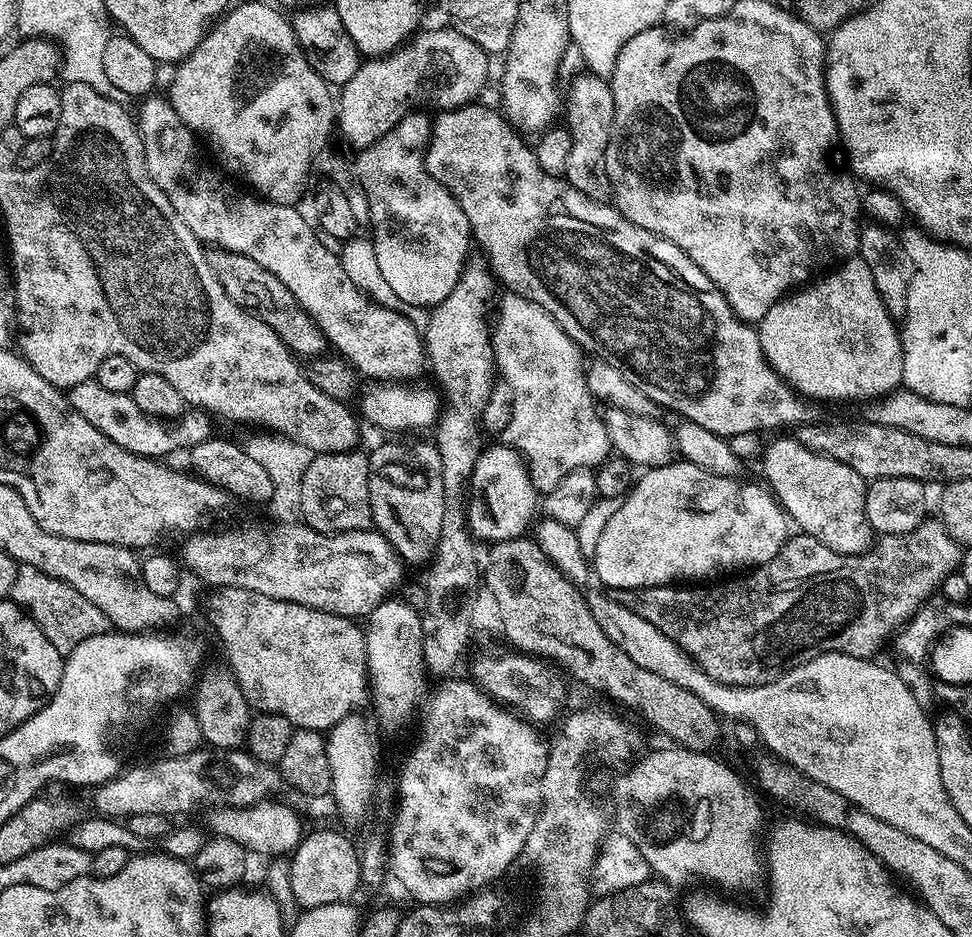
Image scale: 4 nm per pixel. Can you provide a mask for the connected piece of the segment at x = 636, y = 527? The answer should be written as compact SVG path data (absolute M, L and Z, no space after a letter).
M673 462L671 464L667 464L666 466L662 466L661 468L649 468L641 476L644 477L642 477L641 480L639 477L639 479L637 479L635 483L631 485L628 495L623 497L619 509L615 511L614 516L610 518L610 522L608 522L606 525L606 530L604 530L602 533L602 538L599 539L597 554L594 559L594 571L596 573L597 581L599 581L599 583L603 585L605 589L611 590L613 588L662 588L665 586L675 585L677 582L704 582L707 581L704 580L707 578L707 576L716 576L712 578L720 578L723 577L725 574L736 574L739 573L741 570L751 570L753 568L760 567L761 564L768 564L770 562L770 558L774 558L775 556L777 556L777 554L779 554L782 550L782 546L788 540L788 537L790 535L790 521L784 509L781 508L780 503L776 501L776 497L772 495L771 491L769 491L767 487L761 486L761 488L759 488L759 486L756 484L739 484L739 479L730 476L719 476L718 474L710 474L706 470L702 470L698 466L694 466L693 464L687 462Z

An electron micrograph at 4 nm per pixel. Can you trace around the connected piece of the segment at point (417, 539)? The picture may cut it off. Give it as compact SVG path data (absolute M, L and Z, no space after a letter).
M392 438L389 444L380 444L370 452L368 462L368 489L370 490L370 510L375 531L381 532L390 542L392 549L402 560L416 564L433 559L436 544L440 541L442 518L446 510L444 483L442 482L442 458L435 443L412 438Z

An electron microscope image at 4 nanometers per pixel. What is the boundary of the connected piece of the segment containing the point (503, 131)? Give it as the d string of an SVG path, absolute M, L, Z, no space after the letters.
M481 102L464 104L461 108L449 108L439 113L440 117L435 117L432 127L432 138L428 143L428 152L424 155L424 165L429 174L441 184L446 191L452 195L462 206L462 214L466 214L466 222L470 222L472 227L472 239L475 247L481 248L488 255L488 264L492 267L492 272L505 284L509 293L517 296L524 296L530 302L538 302L542 310L546 310L562 326L562 330L576 344L576 347L585 353L593 352L591 355L597 360L610 362L614 370L619 372L629 380L642 394L646 394L652 400L653 405L669 408L672 412L677 412L677 417L698 422L698 426L703 426L705 430L710 430L714 434L725 438L734 434L746 434L754 432L763 433L763 428L780 428L783 424L799 425L807 414L808 408L803 399L798 395L796 389L782 379L771 366L768 359L764 357L764 351L760 345L760 333L751 323L745 322L732 311L732 307L726 302L726 298L702 274L702 270L693 262L686 253L674 242L666 238L656 236L650 230L642 230L642 226L634 226L620 209L611 206L606 202L599 202L586 198L567 180L559 176L546 174L542 166L538 166L535 147L531 143L527 144L523 140L521 133L499 111L487 108Z

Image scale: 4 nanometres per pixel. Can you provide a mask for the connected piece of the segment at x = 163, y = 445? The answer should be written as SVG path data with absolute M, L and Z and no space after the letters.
M95 378L86 382L78 382L78 386L67 389L68 401L94 426L94 430L102 430L110 442L122 446L122 450L130 450L135 456L149 458L168 458L171 452L190 450L198 446L198 442L213 439L213 417L203 410L185 410L175 418L151 416L134 402L131 394L106 390Z

